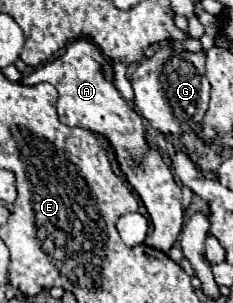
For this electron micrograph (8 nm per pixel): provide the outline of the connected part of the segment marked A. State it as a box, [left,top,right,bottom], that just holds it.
[23,39,183,253]

